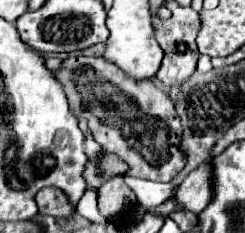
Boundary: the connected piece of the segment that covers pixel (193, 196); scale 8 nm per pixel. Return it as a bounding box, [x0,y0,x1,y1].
[176,163,214,213]

